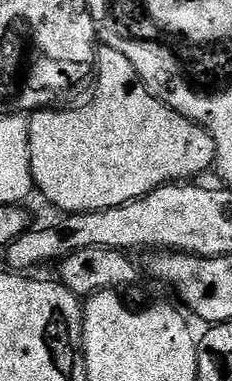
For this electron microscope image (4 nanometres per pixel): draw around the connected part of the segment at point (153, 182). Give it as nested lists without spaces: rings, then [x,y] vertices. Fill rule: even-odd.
[[[114,46],[107,48],[100,47],[97,52],[97,75],[94,77],[95,97],[88,102],[84,108],[75,108],[72,112],[59,112],[63,110],[44,110],[41,112],[32,112],[29,116],[27,129],[29,130],[29,154],[31,155],[31,176],[35,180],[35,188],[51,204],[56,204],[63,211],[63,214],[78,214],[80,212],[104,212],[113,206],[121,206],[130,200],[140,200],[147,196],[155,188],[161,188],[169,184],[178,184],[180,182],[191,182],[202,172],[207,172],[216,163],[215,143],[206,130],[200,124],[194,124],[189,118],[177,114],[177,110],[169,110],[141,82],[137,70],[133,70],[133,62],[125,58]]]

